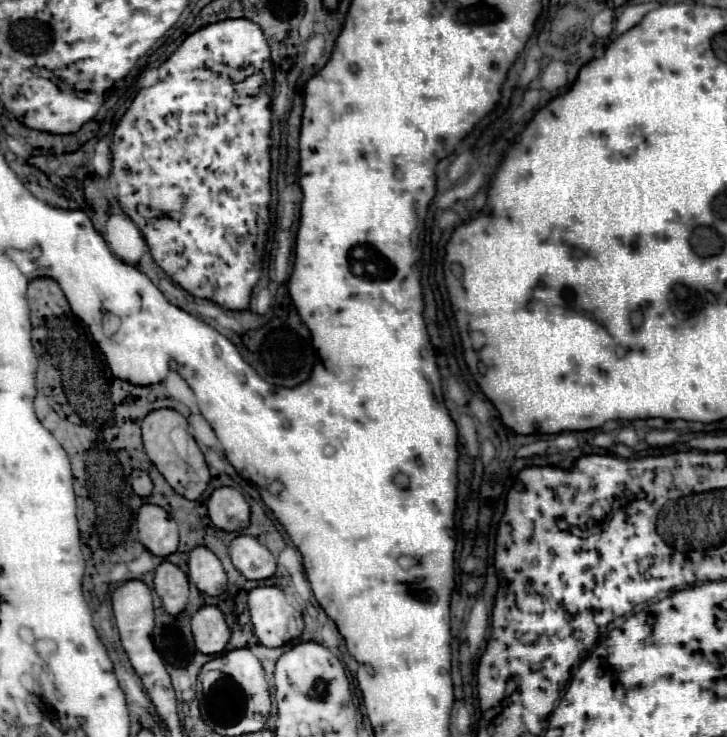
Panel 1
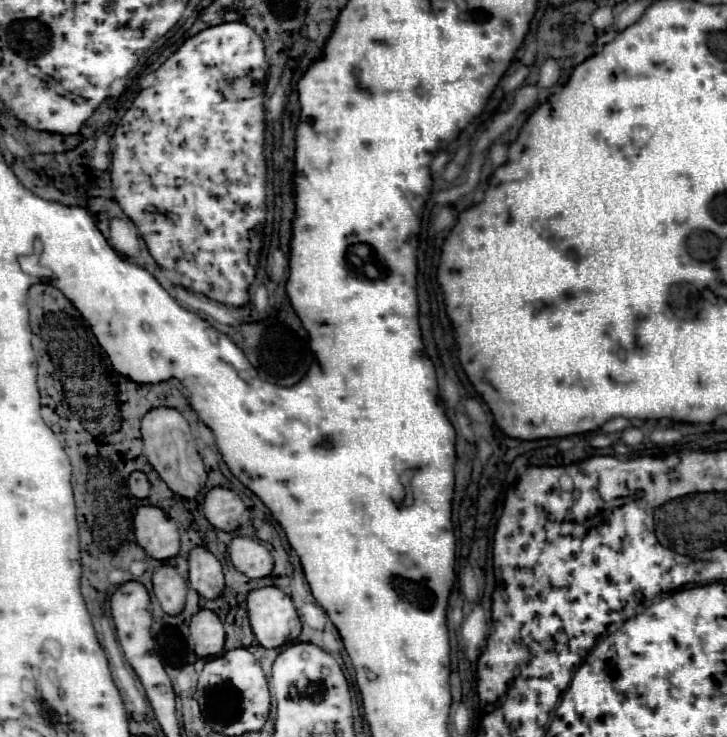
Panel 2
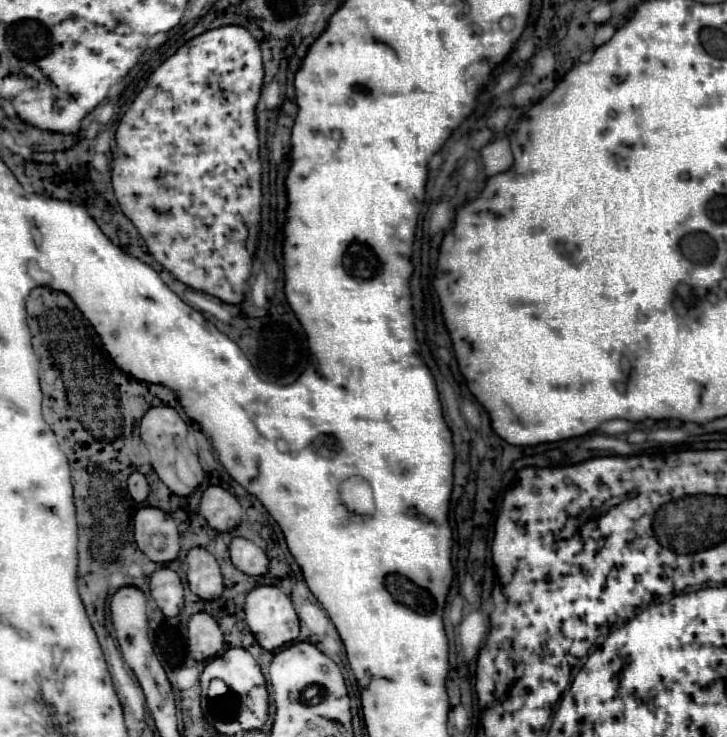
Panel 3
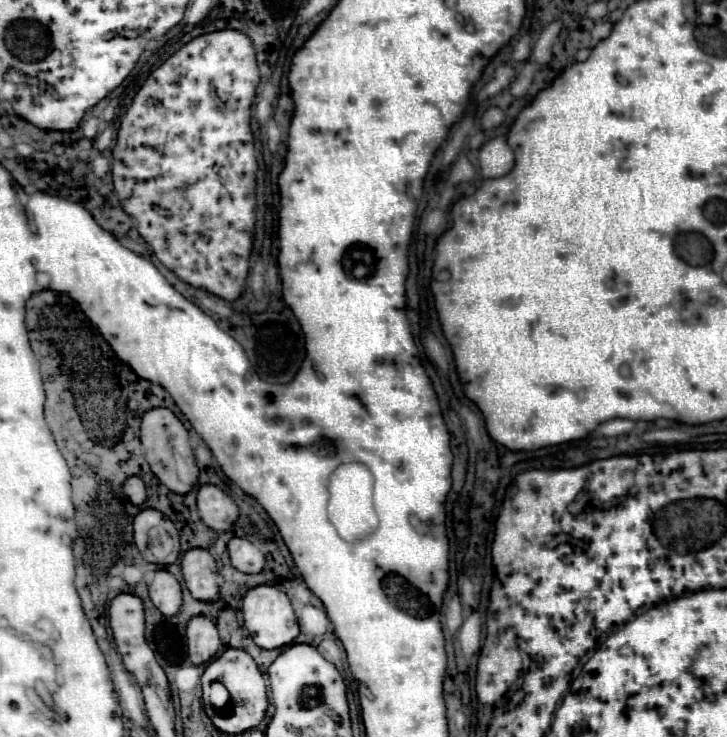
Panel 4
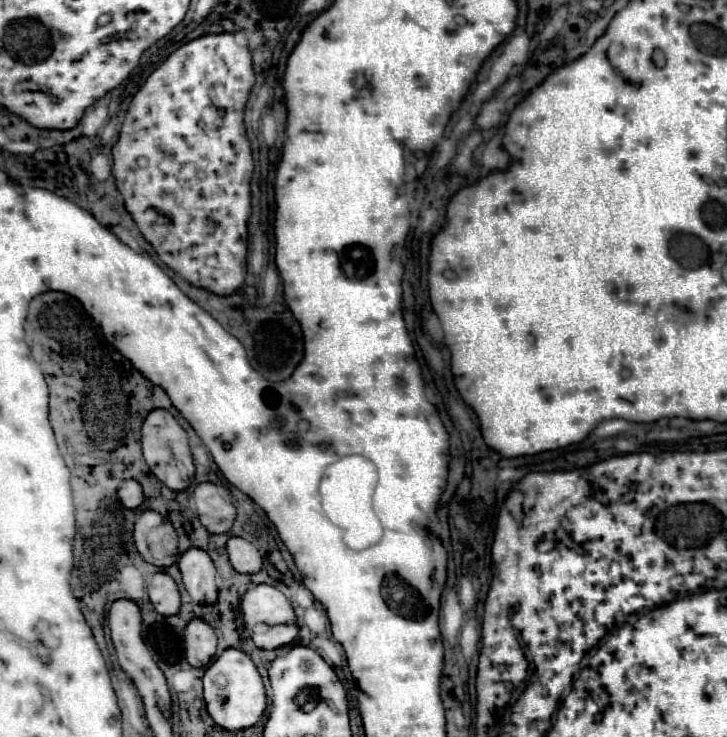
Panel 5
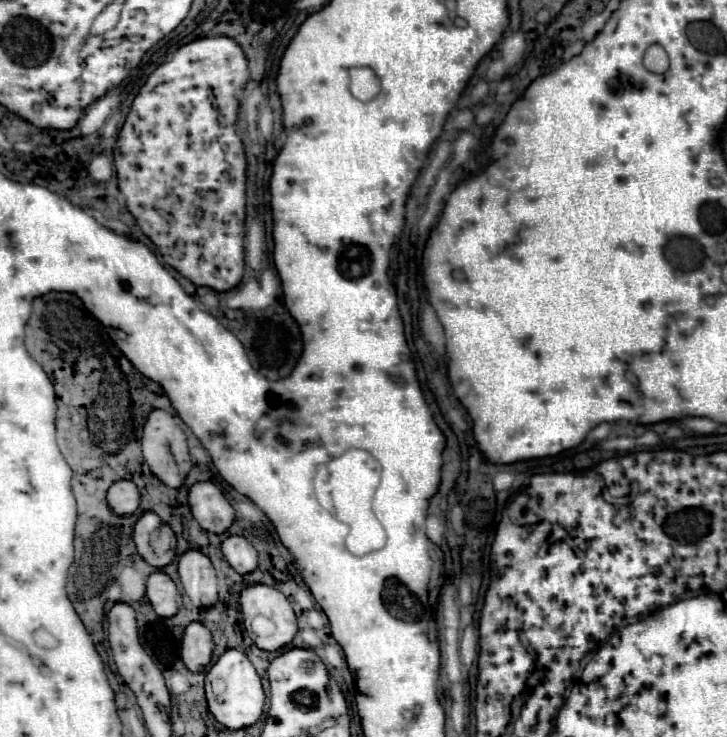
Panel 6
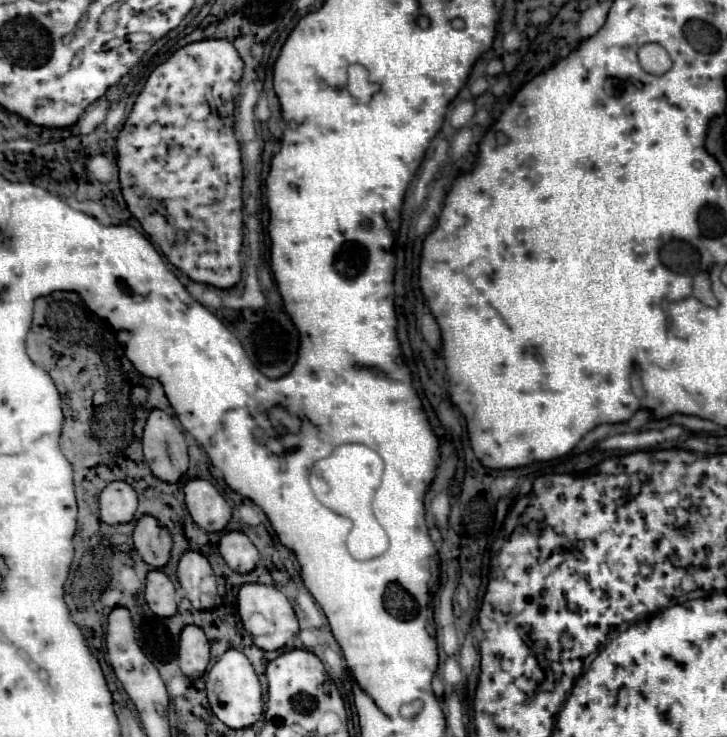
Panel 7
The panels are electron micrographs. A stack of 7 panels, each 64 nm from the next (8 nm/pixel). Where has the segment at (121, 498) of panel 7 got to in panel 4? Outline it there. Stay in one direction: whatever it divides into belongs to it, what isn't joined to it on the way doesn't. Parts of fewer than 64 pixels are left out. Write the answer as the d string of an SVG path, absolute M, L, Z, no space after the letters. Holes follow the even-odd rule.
M130 476L124 484L124 492L130 498L130 502L136 506L146 500L146 486L144 486L144 480L140 476Z

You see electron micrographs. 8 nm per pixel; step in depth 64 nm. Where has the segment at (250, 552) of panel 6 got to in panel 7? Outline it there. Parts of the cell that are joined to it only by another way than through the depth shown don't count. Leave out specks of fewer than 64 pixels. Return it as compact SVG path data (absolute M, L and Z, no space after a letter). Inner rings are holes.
M242 532L224 534L222 540L220 540L218 550L220 550L222 558L226 560L226 564L238 574L252 572L256 562L258 562L256 546Z

